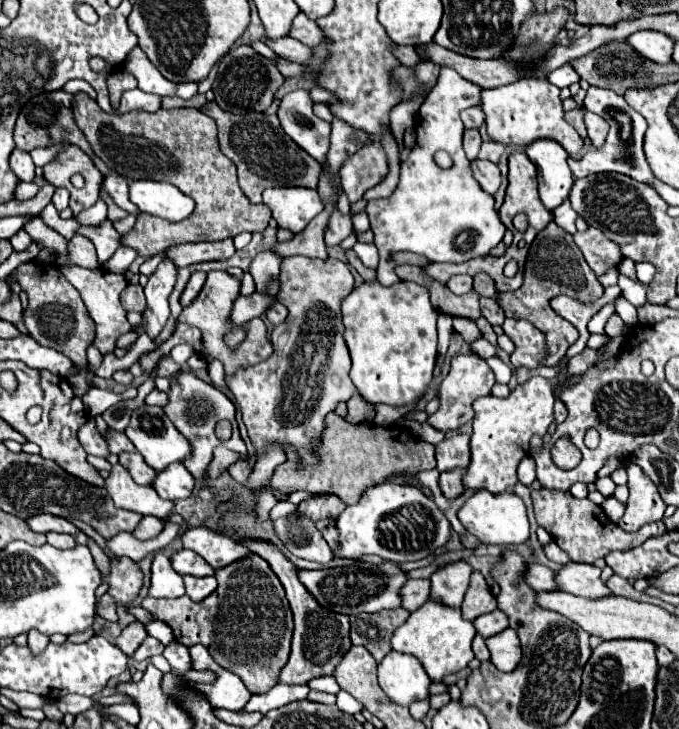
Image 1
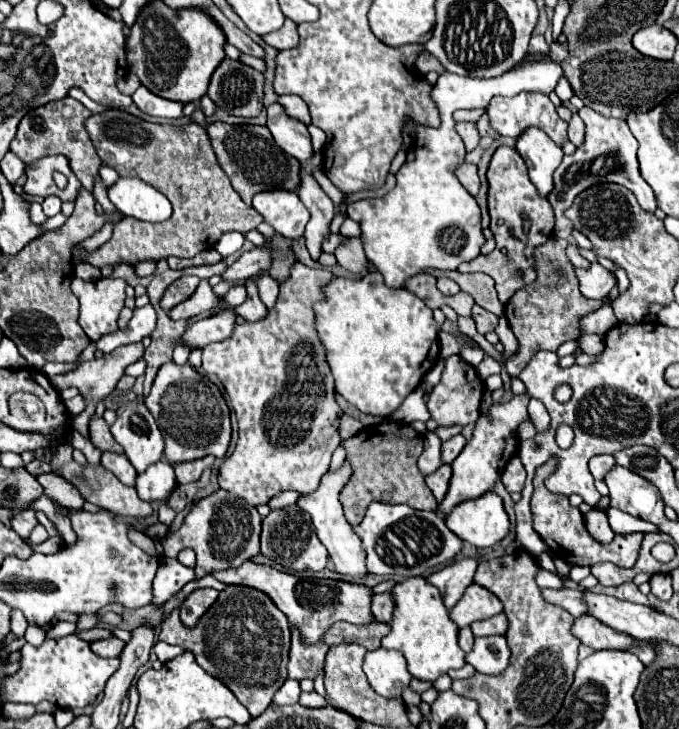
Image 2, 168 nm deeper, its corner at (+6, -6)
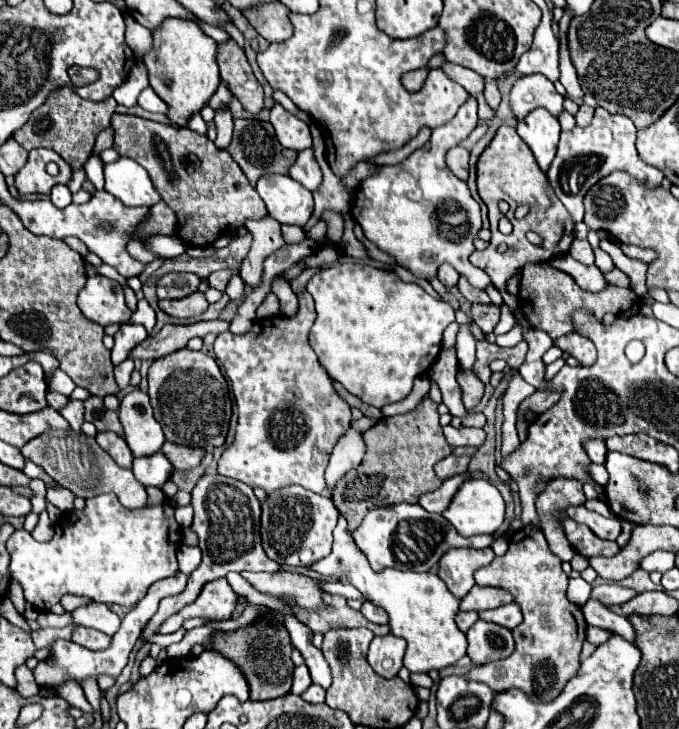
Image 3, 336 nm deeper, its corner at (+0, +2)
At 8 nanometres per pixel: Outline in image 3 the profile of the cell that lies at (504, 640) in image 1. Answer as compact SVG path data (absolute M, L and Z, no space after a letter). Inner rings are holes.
M477 619L475 625L465 633L465 637L467 637L467 655L477 665L505 659L513 653L511 631L501 625Z

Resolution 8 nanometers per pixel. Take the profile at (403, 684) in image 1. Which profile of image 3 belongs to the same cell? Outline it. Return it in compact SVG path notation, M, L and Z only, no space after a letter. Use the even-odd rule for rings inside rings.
M387 633L385 637L373 637L369 645L369 665L381 677L395 677L403 667L405 641Z

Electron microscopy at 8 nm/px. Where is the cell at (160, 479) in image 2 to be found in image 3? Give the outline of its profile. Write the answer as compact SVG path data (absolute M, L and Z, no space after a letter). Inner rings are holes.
M157 451L157 455L135 457L131 471L133 471L135 479L141 485L145 485L145 487L149 487L149 485L161 487L171 477L173 467L171 467L169 459L161 451Z

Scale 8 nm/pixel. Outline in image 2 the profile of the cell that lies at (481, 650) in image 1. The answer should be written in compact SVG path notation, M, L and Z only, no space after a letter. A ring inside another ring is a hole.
M465 627L465 629L459 631L459 645L461 645L461 649L463 649L465 653L471 653L473 641L475 641L475 637L473 637L473 633L471 633L469 627Z

